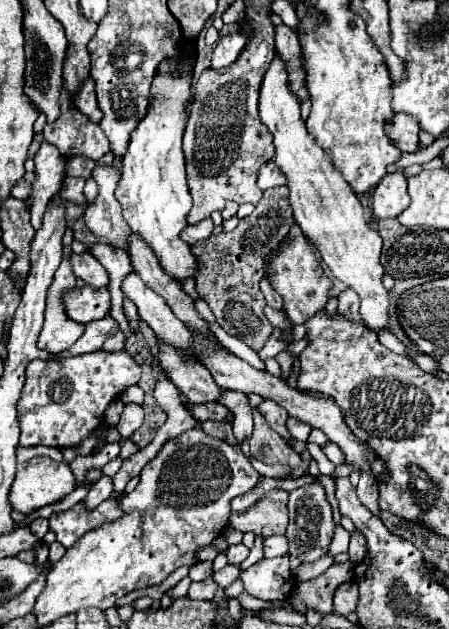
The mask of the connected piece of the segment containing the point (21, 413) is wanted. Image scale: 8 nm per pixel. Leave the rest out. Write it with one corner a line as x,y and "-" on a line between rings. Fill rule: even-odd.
96,350
90,354
80,354
74,358
66,358
60,362
52,360
34,360
26,368
26,384
18,402
18,420
20,420
20,446
56,446
68,448
72,444
82,442
88,434
98,428
104,420
104,412
112,400
116,400
128,386
140,382
140,366
138,362
126,352
104,352

